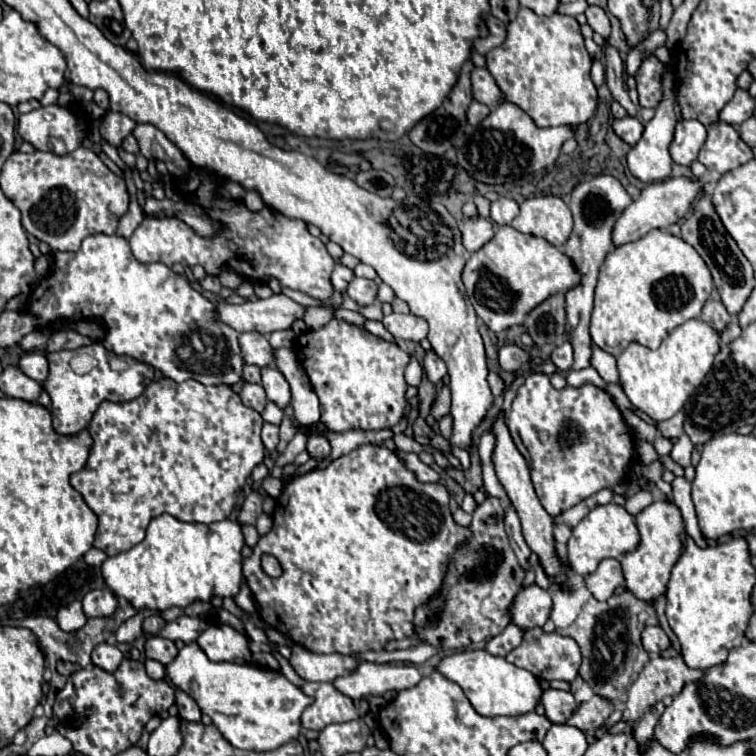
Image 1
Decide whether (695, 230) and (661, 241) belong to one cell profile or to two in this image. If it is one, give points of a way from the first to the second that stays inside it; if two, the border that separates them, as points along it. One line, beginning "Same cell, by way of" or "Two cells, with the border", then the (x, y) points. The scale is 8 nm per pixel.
Two cells, with the border (680, 237), (685, 242), (691, 244), (699, 253), (699, 256), (703, 258), (711, 271), (715, 289)

